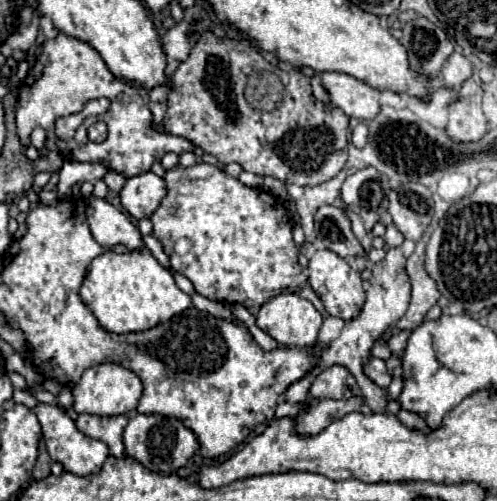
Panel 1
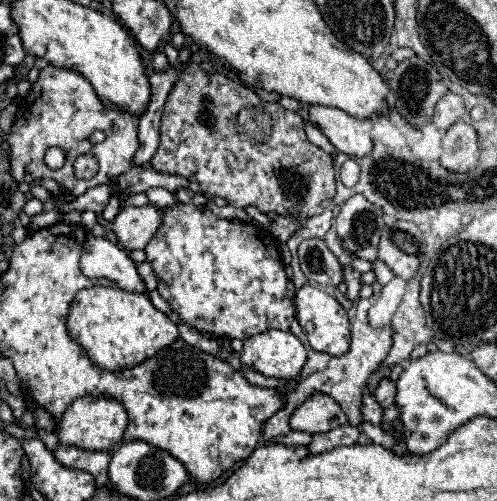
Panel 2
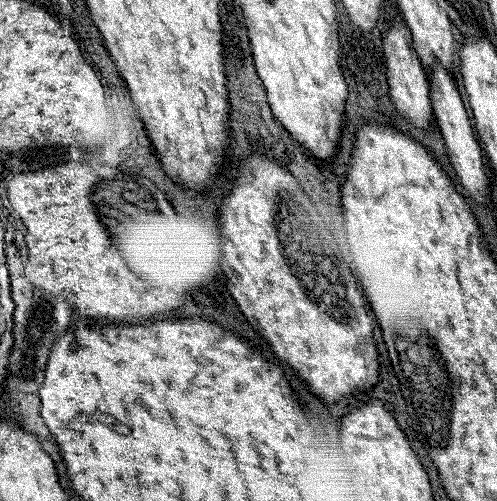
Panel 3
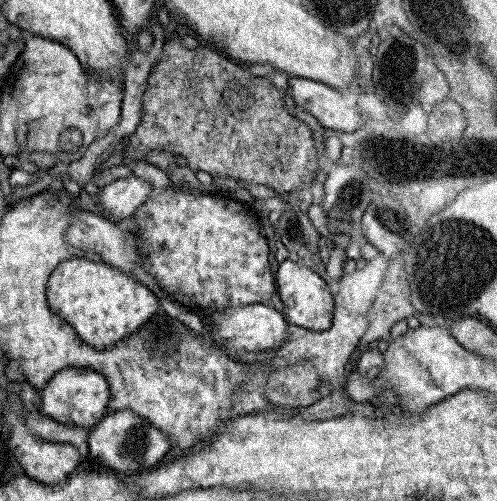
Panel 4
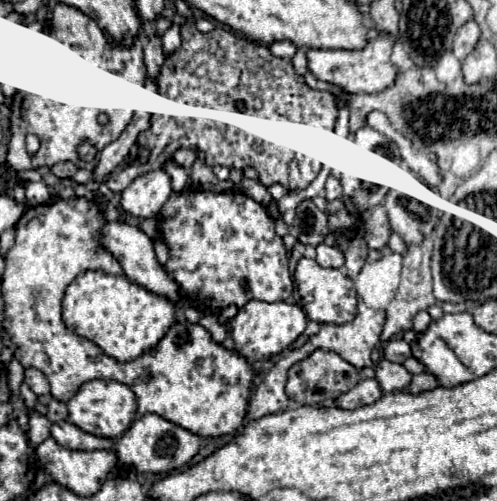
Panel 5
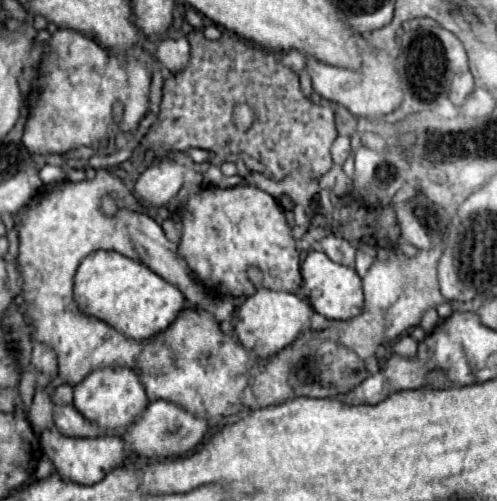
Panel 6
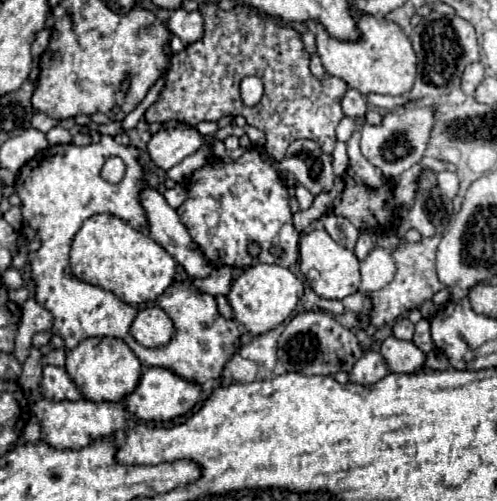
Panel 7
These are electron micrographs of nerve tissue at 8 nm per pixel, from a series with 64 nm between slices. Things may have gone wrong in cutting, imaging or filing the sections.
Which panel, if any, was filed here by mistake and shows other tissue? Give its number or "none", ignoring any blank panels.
3

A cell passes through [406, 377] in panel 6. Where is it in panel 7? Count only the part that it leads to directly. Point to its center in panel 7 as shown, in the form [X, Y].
[402, 356]

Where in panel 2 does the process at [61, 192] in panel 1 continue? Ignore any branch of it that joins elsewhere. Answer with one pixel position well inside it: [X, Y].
[96, 200]

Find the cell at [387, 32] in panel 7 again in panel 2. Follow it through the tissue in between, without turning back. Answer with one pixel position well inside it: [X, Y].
[353, 137]

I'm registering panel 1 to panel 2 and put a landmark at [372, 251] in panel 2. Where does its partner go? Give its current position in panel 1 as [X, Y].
[383, 215]

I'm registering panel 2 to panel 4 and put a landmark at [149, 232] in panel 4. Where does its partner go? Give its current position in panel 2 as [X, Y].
[166, 259]

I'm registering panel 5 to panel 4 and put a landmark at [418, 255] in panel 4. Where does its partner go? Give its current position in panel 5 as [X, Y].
[441, 236]

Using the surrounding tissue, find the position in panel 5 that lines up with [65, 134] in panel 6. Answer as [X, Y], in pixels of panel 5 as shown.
[50, 151]

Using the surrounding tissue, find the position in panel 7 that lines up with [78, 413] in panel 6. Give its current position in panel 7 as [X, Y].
[70, 377]

